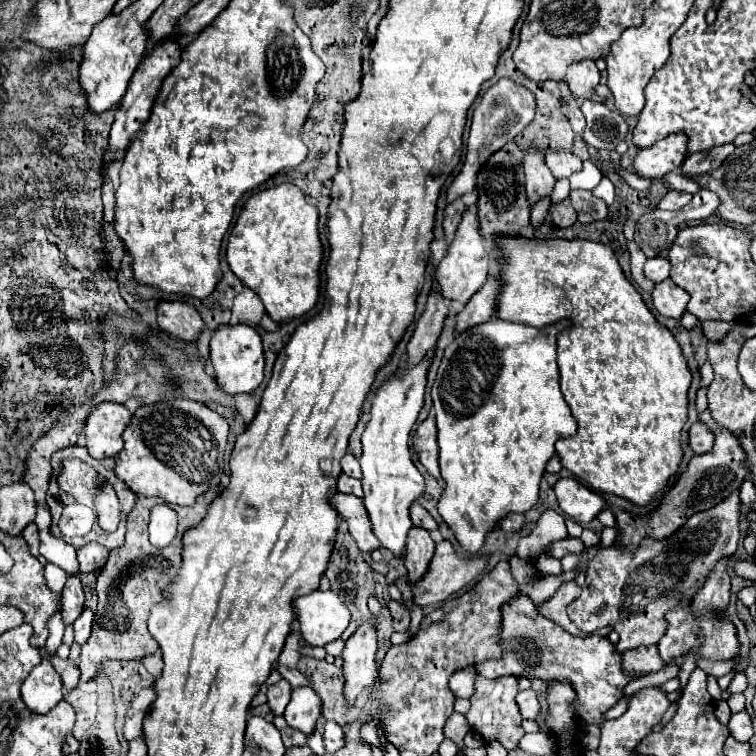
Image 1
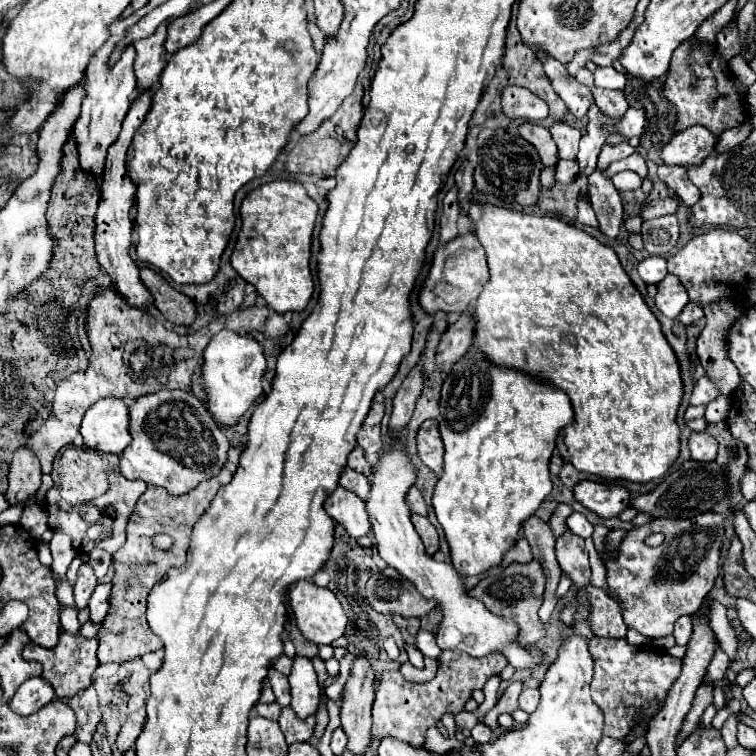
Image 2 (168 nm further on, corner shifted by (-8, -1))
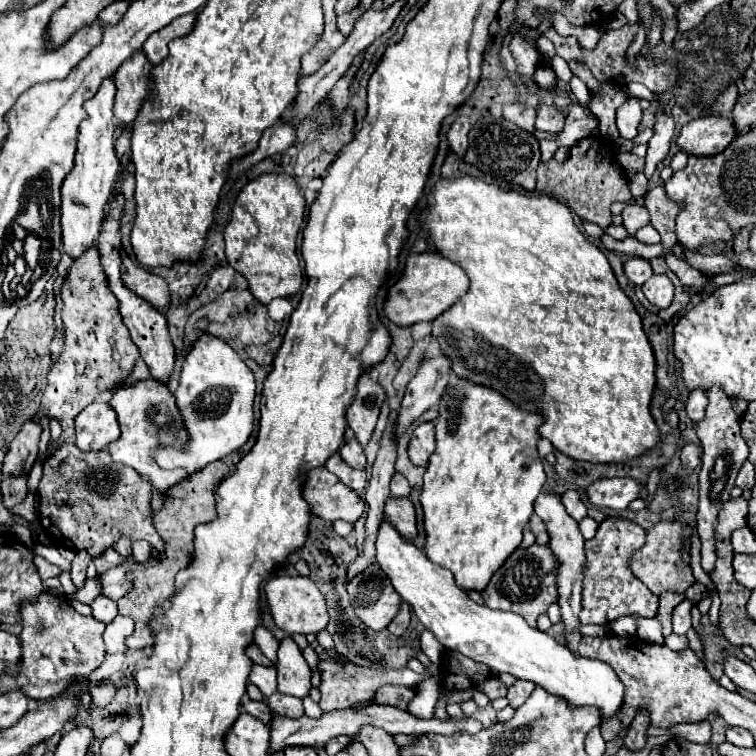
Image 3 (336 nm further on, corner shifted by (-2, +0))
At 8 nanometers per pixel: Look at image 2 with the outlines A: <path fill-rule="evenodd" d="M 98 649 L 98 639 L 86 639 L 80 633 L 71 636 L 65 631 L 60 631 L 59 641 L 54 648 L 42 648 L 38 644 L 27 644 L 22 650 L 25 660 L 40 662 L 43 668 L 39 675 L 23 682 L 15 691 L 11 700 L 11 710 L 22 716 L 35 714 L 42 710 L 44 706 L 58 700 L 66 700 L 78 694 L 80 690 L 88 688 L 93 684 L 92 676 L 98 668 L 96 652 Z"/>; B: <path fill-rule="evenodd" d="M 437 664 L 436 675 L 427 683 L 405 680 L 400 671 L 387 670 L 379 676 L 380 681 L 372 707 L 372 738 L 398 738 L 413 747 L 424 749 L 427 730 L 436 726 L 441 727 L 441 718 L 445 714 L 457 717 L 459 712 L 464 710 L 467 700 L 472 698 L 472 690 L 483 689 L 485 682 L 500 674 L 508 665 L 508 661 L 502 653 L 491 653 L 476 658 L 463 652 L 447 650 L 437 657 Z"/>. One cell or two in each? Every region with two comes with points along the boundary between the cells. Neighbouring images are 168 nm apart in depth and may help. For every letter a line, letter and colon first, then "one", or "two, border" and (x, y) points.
A: two, border (39, 673), (50, 683), (58, 698)
B: one

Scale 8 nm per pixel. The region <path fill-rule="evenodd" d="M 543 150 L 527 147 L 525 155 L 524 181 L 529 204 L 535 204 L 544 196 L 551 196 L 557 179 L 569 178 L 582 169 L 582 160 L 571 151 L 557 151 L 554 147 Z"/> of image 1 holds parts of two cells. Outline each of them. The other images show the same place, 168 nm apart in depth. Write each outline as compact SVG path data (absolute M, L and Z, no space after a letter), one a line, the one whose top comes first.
M527 147L525 155L524 181L529 204L535 204L544 196L551 196L556 179L546 163L544 151L537 147Z
M554 147L547 149L544 153L546 163L555 179L569 178L572 173L582 169L582 160L571 151L557 151Z

